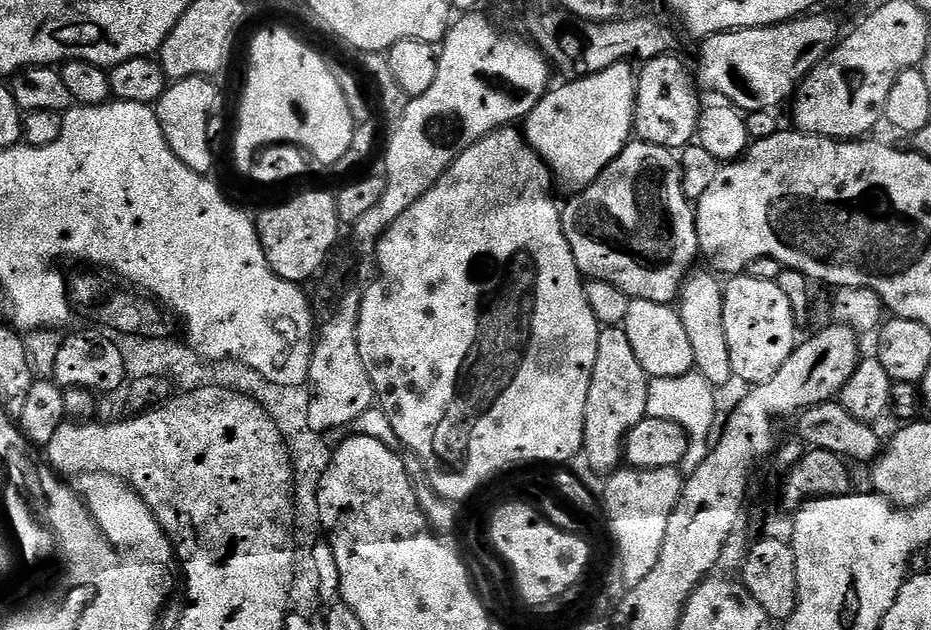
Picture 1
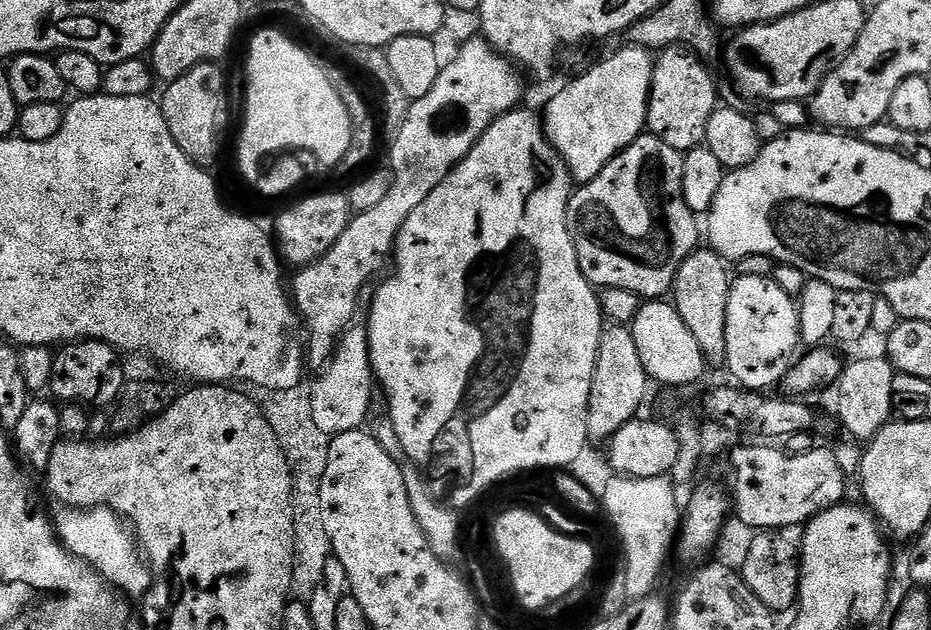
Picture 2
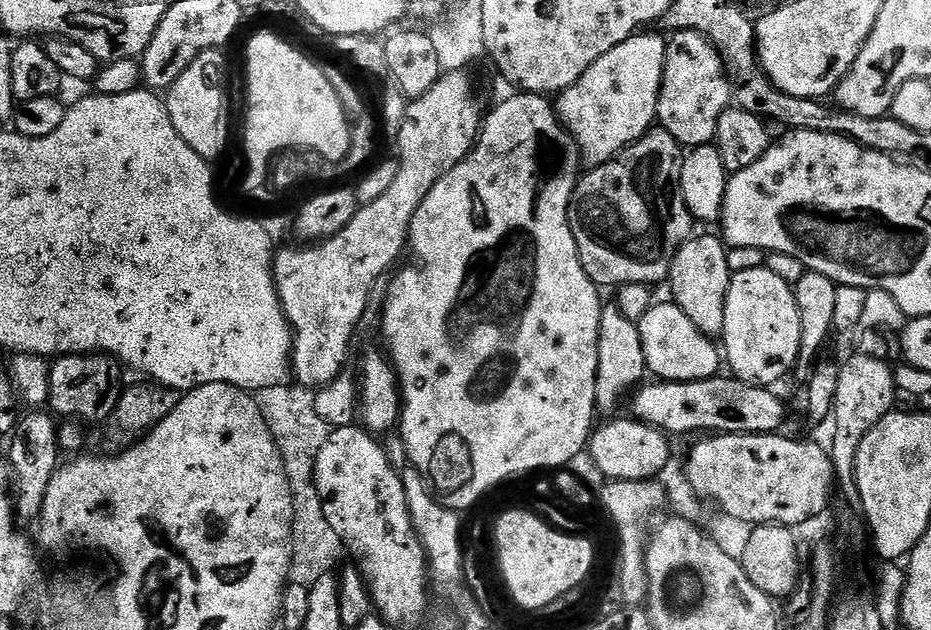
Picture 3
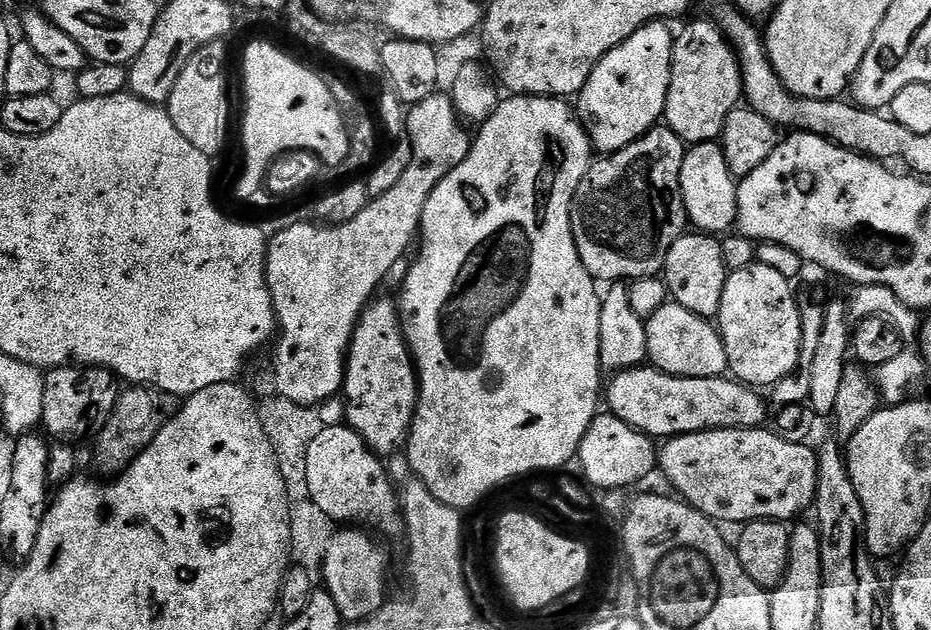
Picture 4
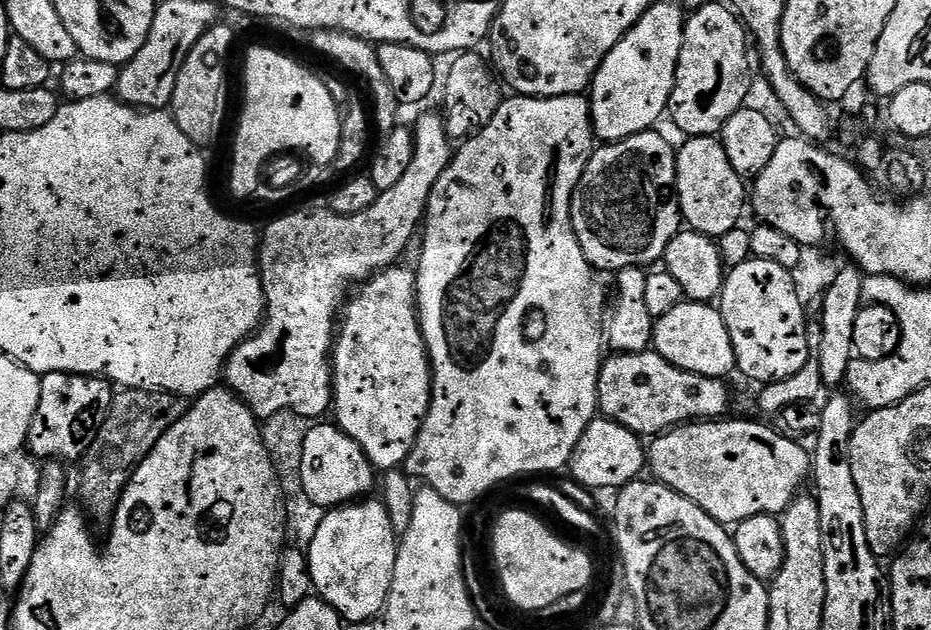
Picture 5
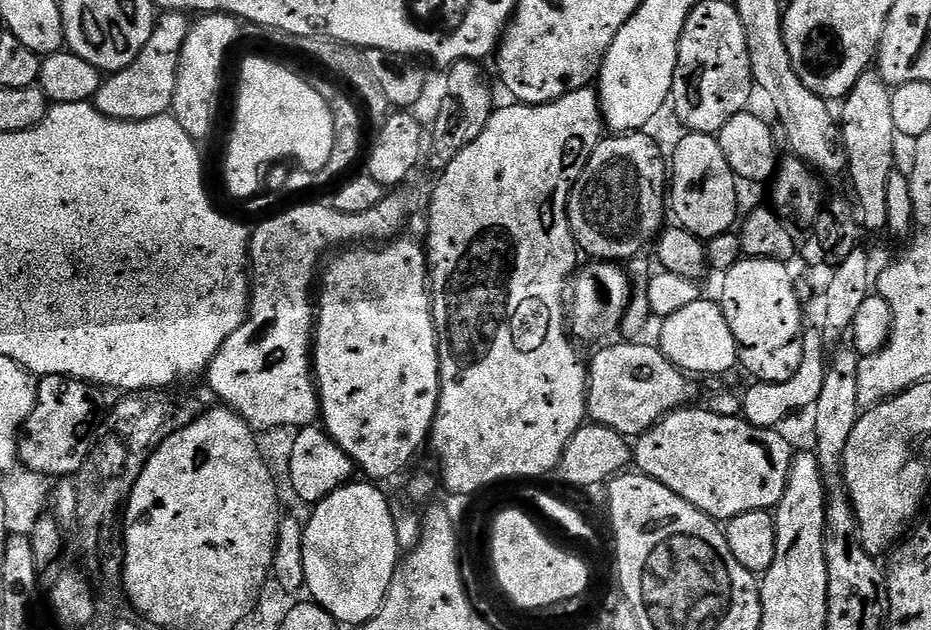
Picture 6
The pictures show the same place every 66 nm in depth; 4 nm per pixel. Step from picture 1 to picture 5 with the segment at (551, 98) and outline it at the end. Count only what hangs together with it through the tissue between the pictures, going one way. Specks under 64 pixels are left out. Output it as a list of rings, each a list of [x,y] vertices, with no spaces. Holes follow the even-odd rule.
[[[657,2],[642,18],[621,38],[618,46],[602,62],[590,85],[590,103],[592,105],[592,130],[604,142],[625,140],[639,132],[657,127],[660,115],[668,112],[668,100],[674,90],[678,58],[684,45],[684,22],[686,12],[679,3],[664,4]]]

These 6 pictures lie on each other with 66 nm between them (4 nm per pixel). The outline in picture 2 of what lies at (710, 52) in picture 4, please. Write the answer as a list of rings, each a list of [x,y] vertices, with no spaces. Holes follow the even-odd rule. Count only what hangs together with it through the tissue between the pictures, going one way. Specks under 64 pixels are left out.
[[[680,46],[663,49],[652,65],[648,95],[647,131],[682,154],[704,144],[706,122],[710,122],[710,114],[714,114],[718,107],[716,80],[711,70],[695,55],[699,56]]]

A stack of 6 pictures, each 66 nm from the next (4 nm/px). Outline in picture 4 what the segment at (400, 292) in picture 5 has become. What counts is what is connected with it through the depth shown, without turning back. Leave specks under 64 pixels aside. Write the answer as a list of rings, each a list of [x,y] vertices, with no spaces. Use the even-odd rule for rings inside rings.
[[[373,299],[364,309],[348,345],[342,400],[346,405],[347,427],[353,428],[377,456],[387,458],[405,447],[416,413],[418,385],[397,305],[380,299]]]

